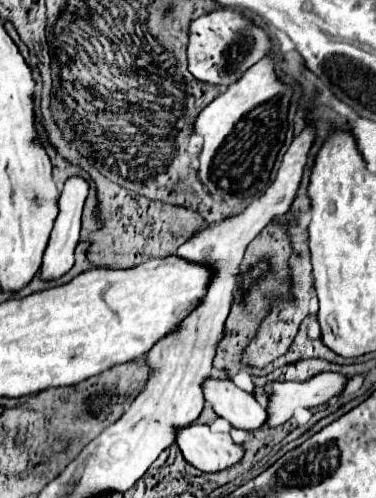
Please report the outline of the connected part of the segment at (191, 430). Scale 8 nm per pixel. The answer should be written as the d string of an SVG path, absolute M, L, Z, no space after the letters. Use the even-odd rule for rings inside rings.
M189 424L177 430L175 444L185 460L203 472L217 472L241 460L243 448L229 434L213 432L209 426Z

